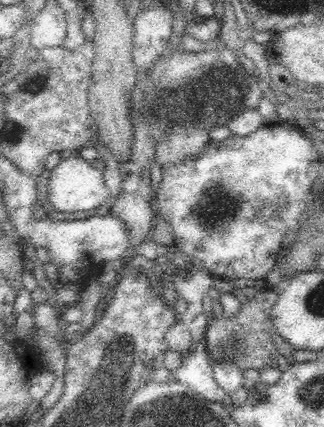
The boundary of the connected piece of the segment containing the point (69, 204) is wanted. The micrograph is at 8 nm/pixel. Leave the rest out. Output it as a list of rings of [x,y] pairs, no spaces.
[[[63,156],[59,164],[50,170],[48,178],[48,202],[55,212],[101,211],[111,201],[110,190],[101,170],[91,166],[80,156]]]

